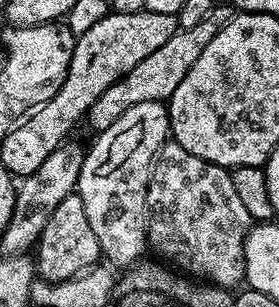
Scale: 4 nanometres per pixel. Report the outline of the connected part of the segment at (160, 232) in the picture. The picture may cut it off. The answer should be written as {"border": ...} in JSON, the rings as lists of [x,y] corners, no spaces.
{"border":[[[213,175],[217,176],[149,177],[147,244],[174,269],[206,284],[233,290],[245,279],[245,243],[255,217],[233,185],[232,175]]]}

